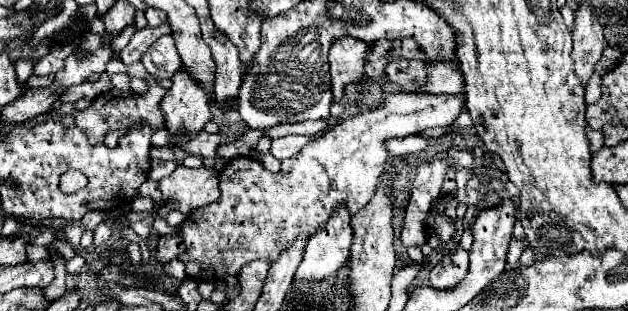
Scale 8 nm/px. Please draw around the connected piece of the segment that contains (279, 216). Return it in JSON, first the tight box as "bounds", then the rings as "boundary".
{"bounds":[177,91,463,281],"boundary":[[[399,91],[389,95],[379,109],[357,113],[345,121],[339,121],[331,131],[313,139],[299,153],[285,159],[279,173],[267,171],[253,157],[231,159],[219,173],[221,199],[191,211],[187,219],[179,225],[181,253],[177,255],[177,259],[185,263],[187,277],[195,281],[221,281],[229,275],[239,275],[241,267],[255,259],[275,263],[281,251],[291,245],[291,241],[301,235],[311,237],[319,229],[323,229],[323,225],[339,205],[347,207],[349,215],[353,217],[371,201],[371,197],[375,195],[375,185],[385,171],[387,151],[383,147],[383,141],[389,137],[415,135],[427,127],[447,127],[457,119],[461,107],[463,101],[459,97],[431,97]]]}

